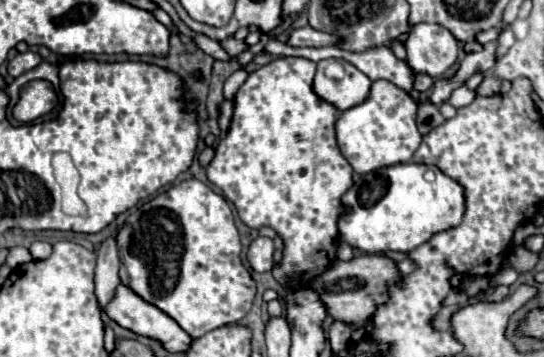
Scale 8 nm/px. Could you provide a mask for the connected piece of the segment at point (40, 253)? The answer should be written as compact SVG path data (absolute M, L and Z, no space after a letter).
M33 242L29 248L33 260L45 260L51 254L51 244L49 242Z

